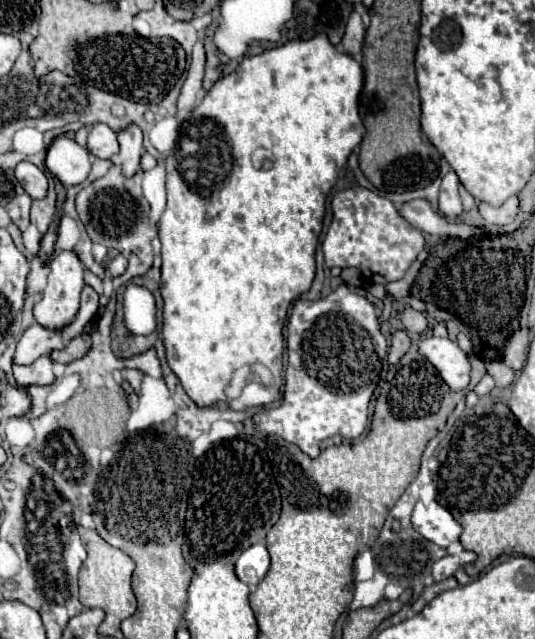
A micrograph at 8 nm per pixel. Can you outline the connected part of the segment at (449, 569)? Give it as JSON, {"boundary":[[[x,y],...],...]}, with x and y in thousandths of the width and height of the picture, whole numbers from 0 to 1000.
{"boundary":[[[837,867],[837,870],[822,873],[819,879],[811,879],[811,886],[807,886],[807,905],[811,905],[815,911],[834,908],[834,905],[849,901],[860,886],[864,886],[860,870],[841,870],[841,867]]]}

